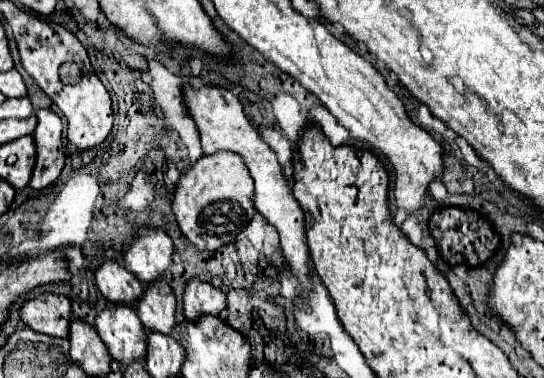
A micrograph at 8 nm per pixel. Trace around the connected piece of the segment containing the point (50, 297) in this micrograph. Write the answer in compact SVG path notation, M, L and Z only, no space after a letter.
M42 294L36 300L28 300L22 310L22 320L36 332L68 338L68 326L72 320L72 304L62 294Z

